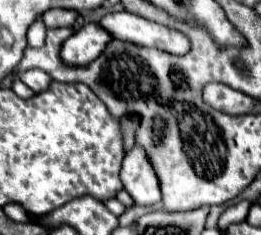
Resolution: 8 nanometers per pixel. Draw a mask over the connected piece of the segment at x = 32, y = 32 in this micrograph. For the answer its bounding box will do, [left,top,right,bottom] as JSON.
[28,19,46,47]

